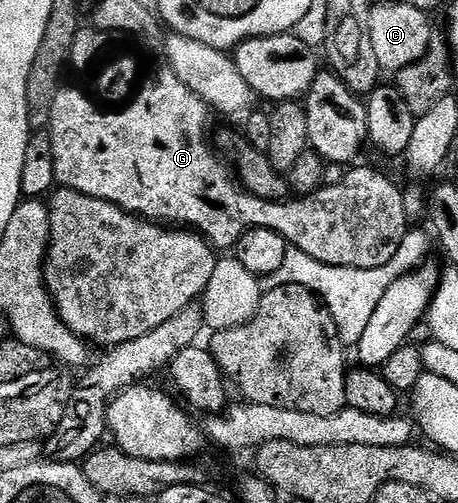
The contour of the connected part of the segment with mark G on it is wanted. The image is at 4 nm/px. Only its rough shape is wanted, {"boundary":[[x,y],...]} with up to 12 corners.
{"boundary":[[84,27],[49,135],[56,185],[216,250],[277,230],[331,268],[409,230],[375,168],[299,204],[243,191],[209,109]]}

